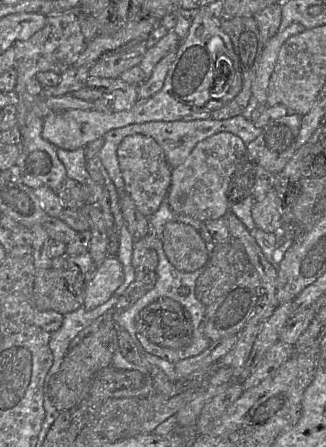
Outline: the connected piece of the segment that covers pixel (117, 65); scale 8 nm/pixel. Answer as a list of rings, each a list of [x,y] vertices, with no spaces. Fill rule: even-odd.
[[[143,41],[127,50],[109,55],[90,67],[88,75],[99,78],[119,78],[123,72],[139,66],[147,49],[147,42]]]

